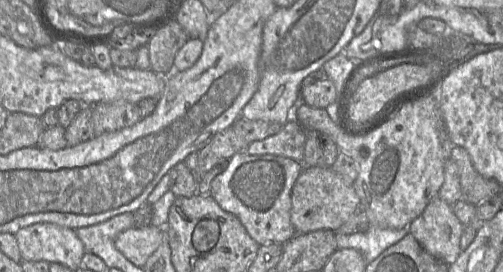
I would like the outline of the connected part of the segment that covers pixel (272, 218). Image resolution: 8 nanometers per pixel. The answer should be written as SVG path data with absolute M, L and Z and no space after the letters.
M239 152L226 162L225 170L211 184L210 195L226 212L235 215L259 245L284 244L297 232L290 219L291 191L304 165L278 155Z

